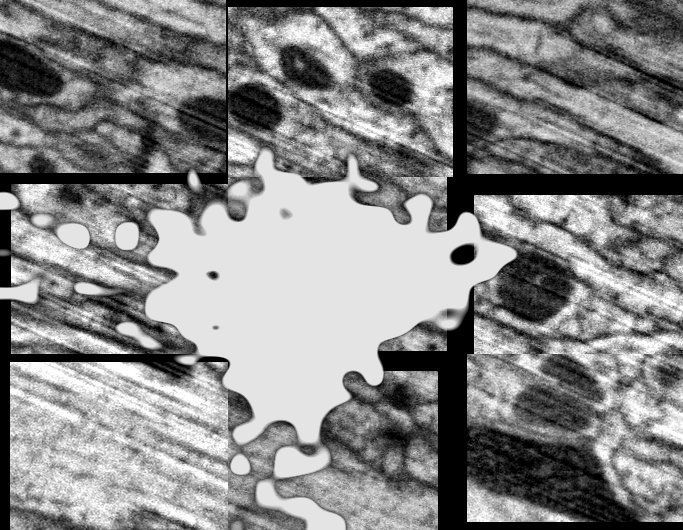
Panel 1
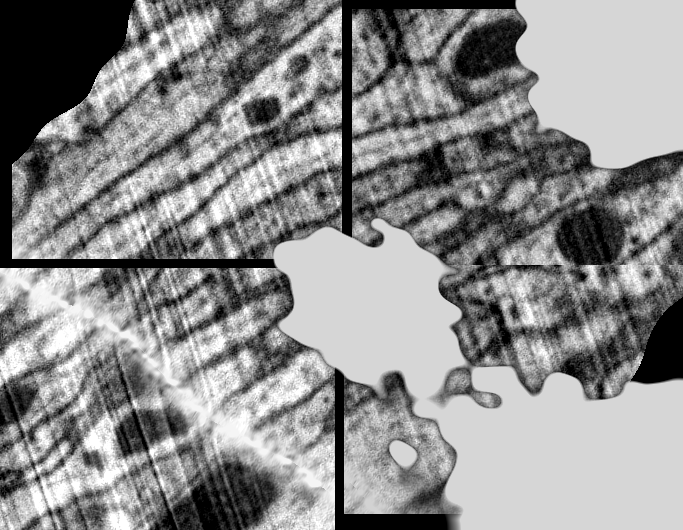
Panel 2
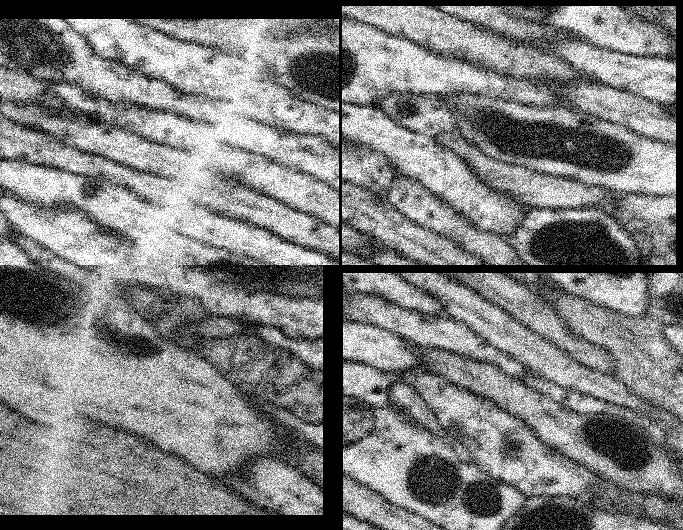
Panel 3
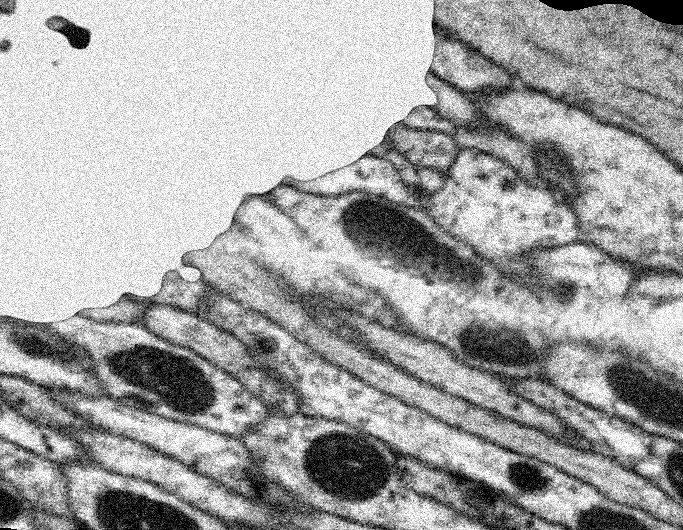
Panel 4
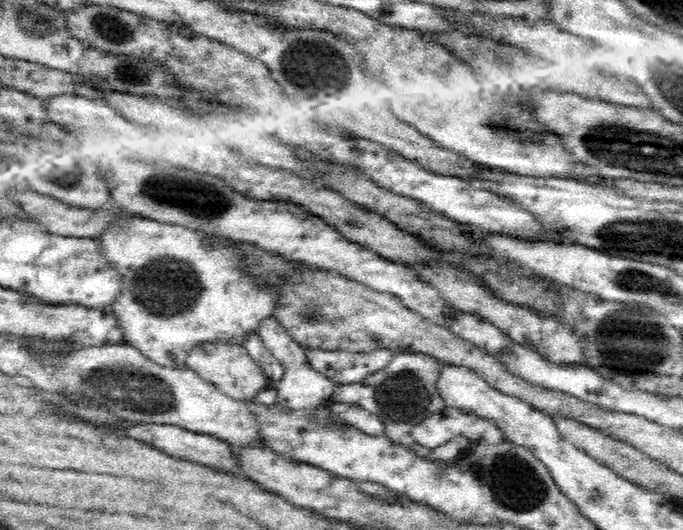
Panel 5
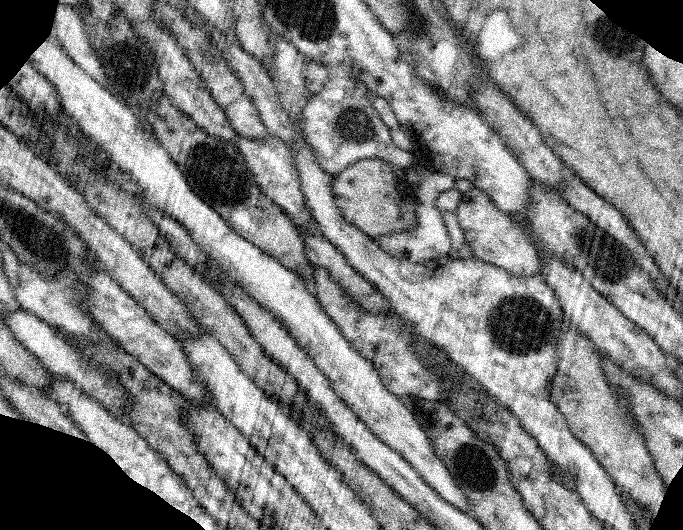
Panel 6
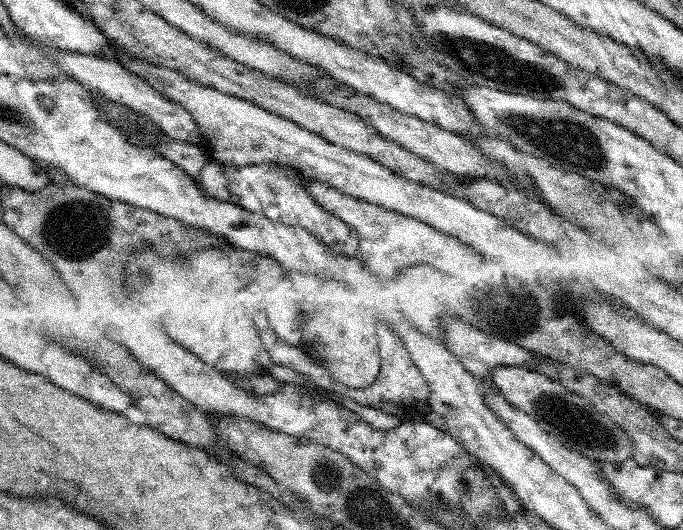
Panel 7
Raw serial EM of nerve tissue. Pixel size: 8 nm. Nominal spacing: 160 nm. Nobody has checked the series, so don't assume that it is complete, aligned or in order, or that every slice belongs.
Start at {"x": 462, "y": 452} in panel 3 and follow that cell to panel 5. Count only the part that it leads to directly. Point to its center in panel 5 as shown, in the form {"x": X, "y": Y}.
{"x": 404, "y": 396}

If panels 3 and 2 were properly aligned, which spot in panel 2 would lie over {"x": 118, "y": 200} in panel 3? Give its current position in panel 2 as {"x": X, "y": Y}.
{"x": 139, "y": 391}

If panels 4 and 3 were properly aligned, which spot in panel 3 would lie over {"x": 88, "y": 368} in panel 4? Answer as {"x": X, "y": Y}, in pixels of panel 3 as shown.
{"x": 587, "y": 134}

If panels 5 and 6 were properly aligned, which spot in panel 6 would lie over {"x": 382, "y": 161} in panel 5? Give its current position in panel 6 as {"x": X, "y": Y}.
{"x": 267, "y": 341}

